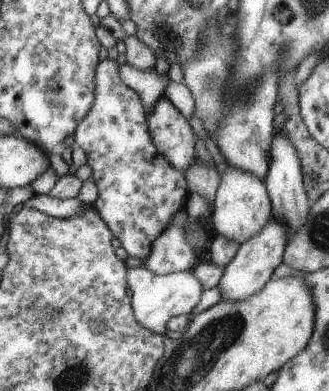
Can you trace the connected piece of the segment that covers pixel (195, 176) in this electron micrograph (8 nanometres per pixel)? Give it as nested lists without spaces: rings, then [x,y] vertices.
[[[200,158],[196,160],[196,165],[190,165],[190,169],[186,171],[184,176],[187,182],[187,192],[195,192],[208,203],[208,215],[210,219],[213,210],[213,201],[220,183],[217,169],[212,169],[208,163],[204,163]]]

